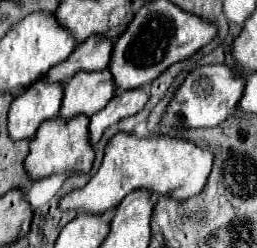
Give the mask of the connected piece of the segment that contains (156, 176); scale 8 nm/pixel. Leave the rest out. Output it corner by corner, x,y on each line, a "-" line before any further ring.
119,132
107,142
101,166
95,172
95,176
83,188
77,188
77,190
71,190
69,194
65,194
59,200
59,208
61,210
77,210
77,212
97,216
97,214
105,214
105,212
113,210
129,192
139,190
139,188
145,188
157,196
171,196
173,200
189,200
203,190
205,180
211,172
211,166
213,166
211,152
207,152
203,148
195,148
195,144
191,144
187,140
177,140
177,138
169,138
169,136
155,136
155,138
141,138
139,140
131,134

